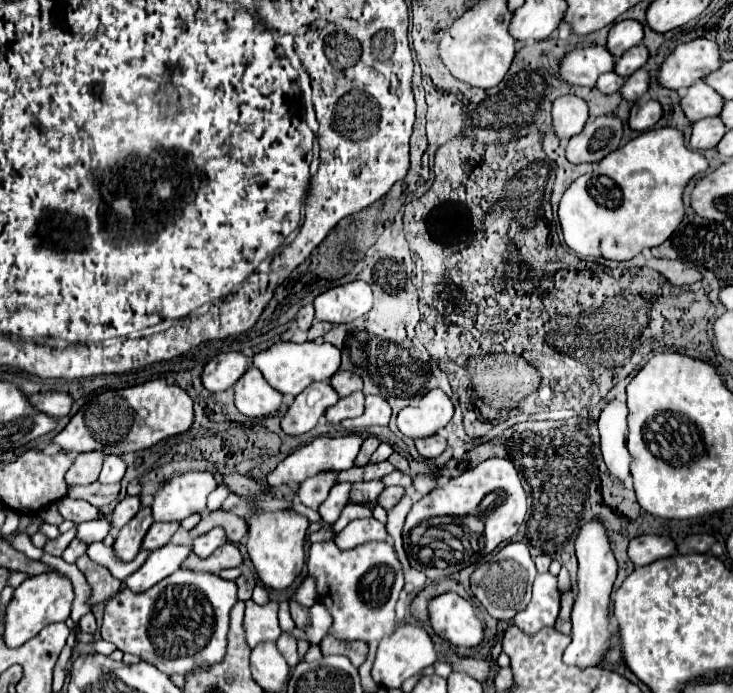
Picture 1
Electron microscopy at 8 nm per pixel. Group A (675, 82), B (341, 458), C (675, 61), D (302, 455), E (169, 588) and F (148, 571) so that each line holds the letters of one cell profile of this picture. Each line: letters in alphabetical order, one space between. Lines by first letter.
A C
B D
E
F

